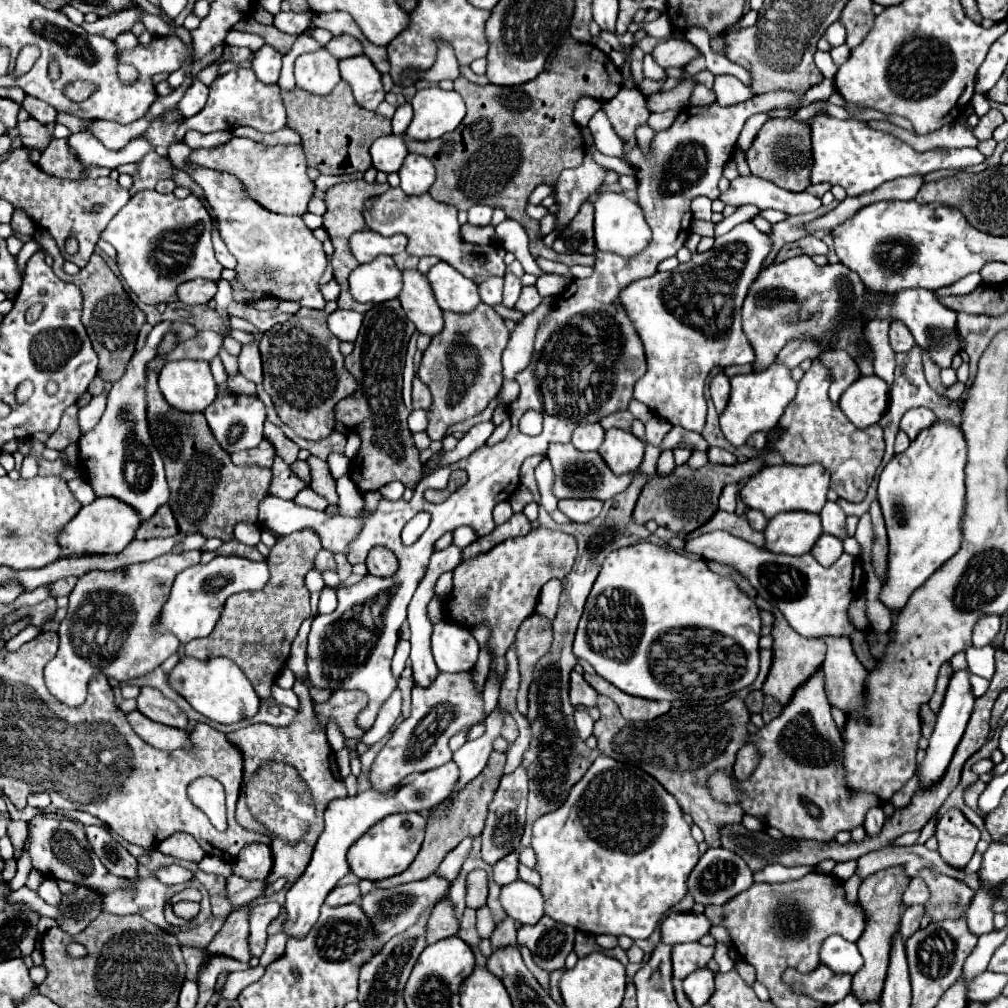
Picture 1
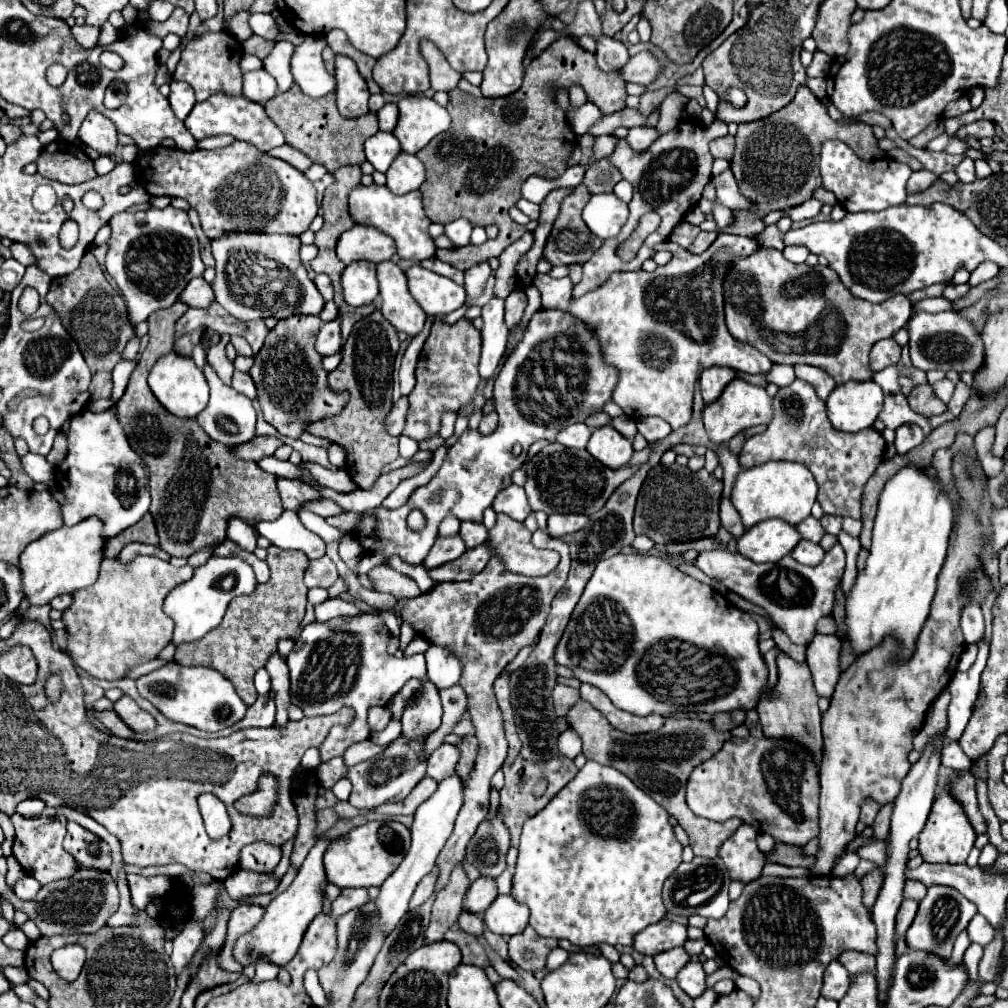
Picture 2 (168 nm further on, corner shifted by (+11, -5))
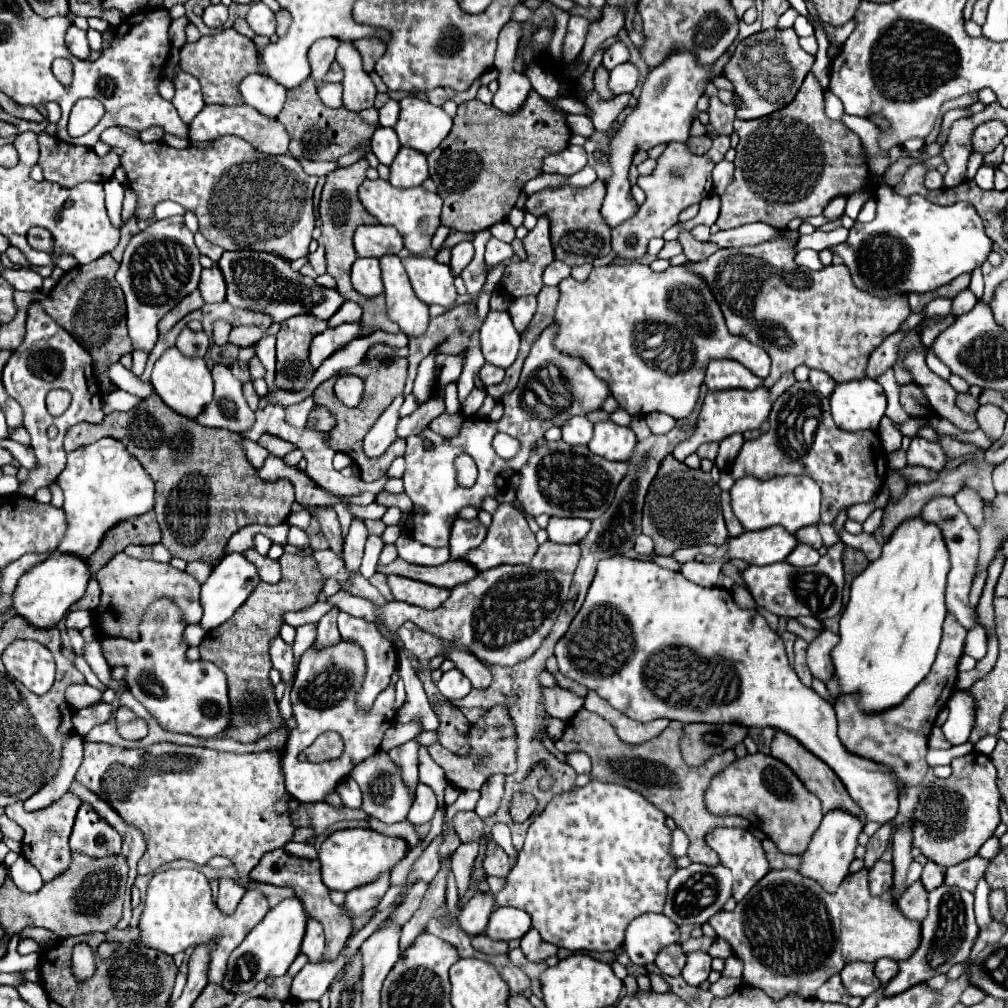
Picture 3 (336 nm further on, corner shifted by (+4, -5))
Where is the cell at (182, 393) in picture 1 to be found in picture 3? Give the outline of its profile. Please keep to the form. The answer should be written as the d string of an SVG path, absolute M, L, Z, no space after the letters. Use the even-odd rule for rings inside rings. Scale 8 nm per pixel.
M167 348L163 356L155 362L151 384L161 400L181 416L197 418L205 406L213 400L213 378L203 358L187 358L177 348Z

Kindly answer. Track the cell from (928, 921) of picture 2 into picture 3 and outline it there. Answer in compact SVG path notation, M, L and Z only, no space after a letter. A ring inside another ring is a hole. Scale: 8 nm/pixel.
M947 884L931 890L929 912L921 926L923 926L923 938L921 938L921 946L915 952L919 956L911 956L909 960L901 962L899 974L885 984L883 996L901 994L903 990L907 990L907 986L915 986L919 982L927 982L937 974L945 974L953 964L965 962L969 958L969 952L979 936L979 926L973 914L973 894L969 890Z

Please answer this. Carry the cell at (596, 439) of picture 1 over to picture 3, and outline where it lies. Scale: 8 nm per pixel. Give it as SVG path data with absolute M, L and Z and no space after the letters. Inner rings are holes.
M575 416L575 418L569 418L563 426L563 440L567 444L587 444L593 436L593 424L585 418L585 416Z

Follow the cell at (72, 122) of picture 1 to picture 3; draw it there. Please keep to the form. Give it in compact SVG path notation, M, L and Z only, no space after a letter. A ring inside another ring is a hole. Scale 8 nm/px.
M107 128L101 134L101 140L111 148L121 148L121 166L127 172L129 188L137 194L137 220L151 220L153 210L163 200L173 200L181 204L185 210L191 210L199 220L199 232L211 242L221 246L223 250L255 250L269 252L287 258L293 262L309 254L311 232L315 228L313 216L313 188L317 184L315 176L303 172L299 160L289 154L271 156L257 152L251 144L241 138L223 136L217 138L207 148L187 146L185 150L177 150L167 146L165 142L141 142L139 138L123 132L121 128Z

